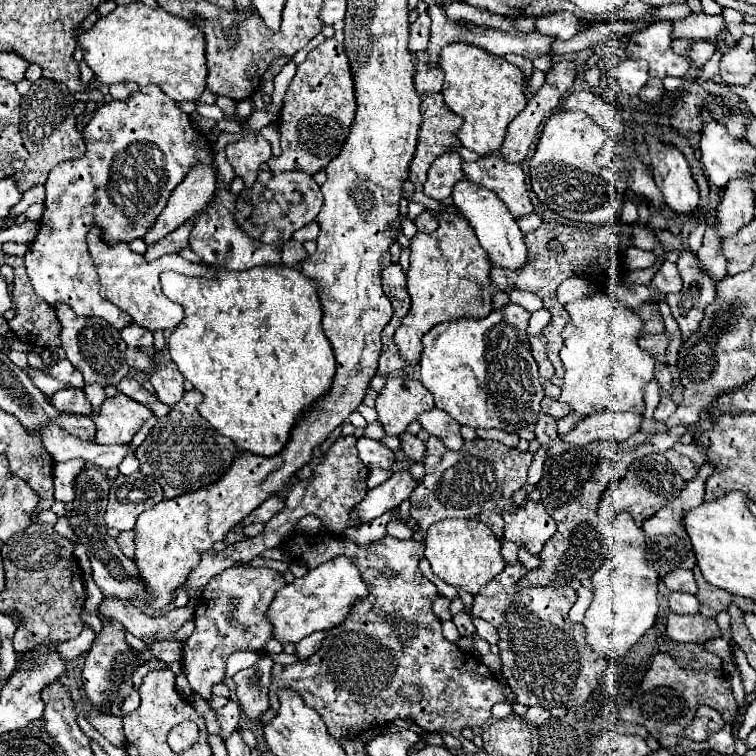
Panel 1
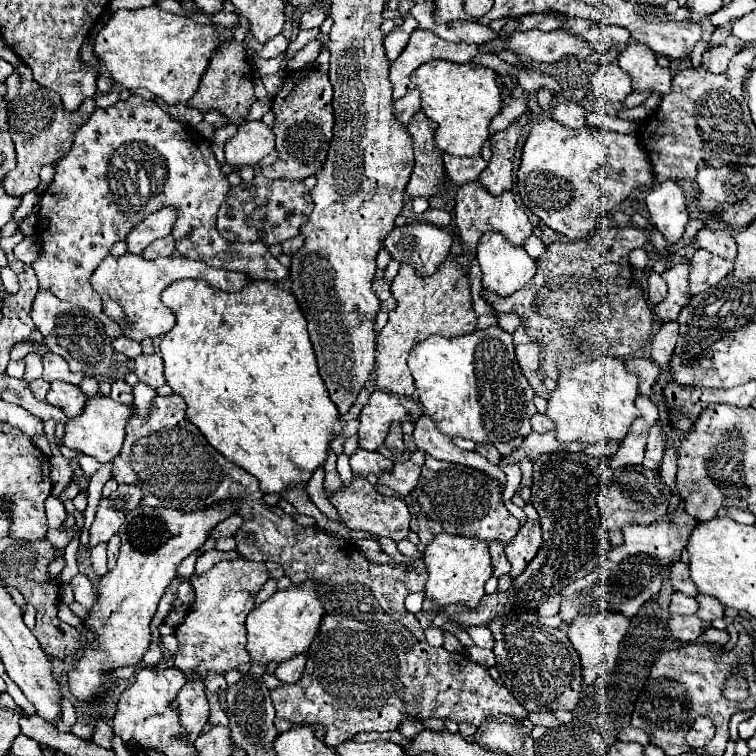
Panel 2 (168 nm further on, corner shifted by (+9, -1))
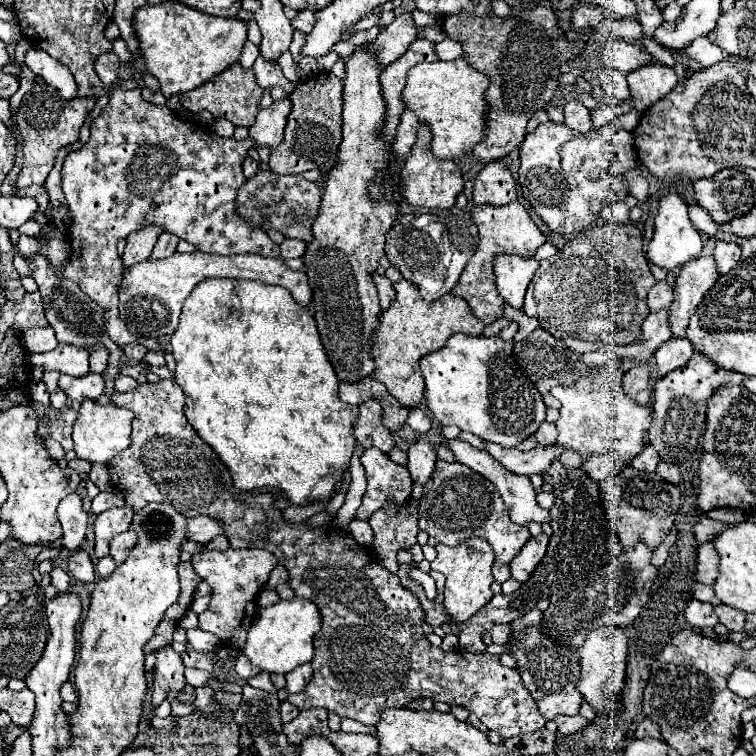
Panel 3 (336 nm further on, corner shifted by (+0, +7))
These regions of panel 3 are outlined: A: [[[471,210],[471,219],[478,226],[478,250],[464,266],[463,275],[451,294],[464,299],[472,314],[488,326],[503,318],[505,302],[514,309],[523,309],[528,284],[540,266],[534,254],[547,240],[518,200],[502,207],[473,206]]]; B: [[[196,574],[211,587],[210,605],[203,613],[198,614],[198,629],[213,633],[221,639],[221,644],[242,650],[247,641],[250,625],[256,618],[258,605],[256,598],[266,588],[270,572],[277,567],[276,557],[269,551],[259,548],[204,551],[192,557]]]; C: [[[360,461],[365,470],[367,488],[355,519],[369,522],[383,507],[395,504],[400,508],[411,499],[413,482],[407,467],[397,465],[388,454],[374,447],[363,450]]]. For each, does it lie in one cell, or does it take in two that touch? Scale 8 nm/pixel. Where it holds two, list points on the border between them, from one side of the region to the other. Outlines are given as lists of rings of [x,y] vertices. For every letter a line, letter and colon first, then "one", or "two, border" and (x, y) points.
A: two, border (533, 258), (523, 258), (517, 254), (501, 254), (494, 261), (496, 290), (505, 301)
B: one
C: one

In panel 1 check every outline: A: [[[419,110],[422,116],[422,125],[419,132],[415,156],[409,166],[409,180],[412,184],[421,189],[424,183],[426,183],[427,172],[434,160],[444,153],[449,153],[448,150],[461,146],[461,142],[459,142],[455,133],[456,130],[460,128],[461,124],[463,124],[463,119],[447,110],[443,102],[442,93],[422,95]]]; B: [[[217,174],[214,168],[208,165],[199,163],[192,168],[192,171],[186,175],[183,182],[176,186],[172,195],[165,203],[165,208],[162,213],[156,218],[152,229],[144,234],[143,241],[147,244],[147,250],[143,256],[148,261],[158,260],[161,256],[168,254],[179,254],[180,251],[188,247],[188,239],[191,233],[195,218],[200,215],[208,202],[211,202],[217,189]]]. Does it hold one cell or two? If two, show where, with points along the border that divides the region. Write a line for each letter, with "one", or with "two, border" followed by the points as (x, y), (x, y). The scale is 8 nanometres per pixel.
A: one
B: two, border (193, 219), (188, 219), (158, 241), (147, 246)

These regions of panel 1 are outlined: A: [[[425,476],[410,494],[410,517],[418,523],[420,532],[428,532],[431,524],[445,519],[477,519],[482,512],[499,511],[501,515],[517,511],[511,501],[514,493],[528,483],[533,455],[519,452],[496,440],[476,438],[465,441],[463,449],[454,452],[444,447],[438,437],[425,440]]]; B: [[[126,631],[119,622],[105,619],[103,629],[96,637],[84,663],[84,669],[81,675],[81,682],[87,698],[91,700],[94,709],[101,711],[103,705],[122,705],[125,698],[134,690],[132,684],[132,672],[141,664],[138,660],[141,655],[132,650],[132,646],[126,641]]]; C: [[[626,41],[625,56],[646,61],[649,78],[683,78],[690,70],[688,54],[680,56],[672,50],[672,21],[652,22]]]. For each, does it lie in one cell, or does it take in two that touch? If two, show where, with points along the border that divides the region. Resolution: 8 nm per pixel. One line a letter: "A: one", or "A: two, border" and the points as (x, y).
A: one
B: one
C: one

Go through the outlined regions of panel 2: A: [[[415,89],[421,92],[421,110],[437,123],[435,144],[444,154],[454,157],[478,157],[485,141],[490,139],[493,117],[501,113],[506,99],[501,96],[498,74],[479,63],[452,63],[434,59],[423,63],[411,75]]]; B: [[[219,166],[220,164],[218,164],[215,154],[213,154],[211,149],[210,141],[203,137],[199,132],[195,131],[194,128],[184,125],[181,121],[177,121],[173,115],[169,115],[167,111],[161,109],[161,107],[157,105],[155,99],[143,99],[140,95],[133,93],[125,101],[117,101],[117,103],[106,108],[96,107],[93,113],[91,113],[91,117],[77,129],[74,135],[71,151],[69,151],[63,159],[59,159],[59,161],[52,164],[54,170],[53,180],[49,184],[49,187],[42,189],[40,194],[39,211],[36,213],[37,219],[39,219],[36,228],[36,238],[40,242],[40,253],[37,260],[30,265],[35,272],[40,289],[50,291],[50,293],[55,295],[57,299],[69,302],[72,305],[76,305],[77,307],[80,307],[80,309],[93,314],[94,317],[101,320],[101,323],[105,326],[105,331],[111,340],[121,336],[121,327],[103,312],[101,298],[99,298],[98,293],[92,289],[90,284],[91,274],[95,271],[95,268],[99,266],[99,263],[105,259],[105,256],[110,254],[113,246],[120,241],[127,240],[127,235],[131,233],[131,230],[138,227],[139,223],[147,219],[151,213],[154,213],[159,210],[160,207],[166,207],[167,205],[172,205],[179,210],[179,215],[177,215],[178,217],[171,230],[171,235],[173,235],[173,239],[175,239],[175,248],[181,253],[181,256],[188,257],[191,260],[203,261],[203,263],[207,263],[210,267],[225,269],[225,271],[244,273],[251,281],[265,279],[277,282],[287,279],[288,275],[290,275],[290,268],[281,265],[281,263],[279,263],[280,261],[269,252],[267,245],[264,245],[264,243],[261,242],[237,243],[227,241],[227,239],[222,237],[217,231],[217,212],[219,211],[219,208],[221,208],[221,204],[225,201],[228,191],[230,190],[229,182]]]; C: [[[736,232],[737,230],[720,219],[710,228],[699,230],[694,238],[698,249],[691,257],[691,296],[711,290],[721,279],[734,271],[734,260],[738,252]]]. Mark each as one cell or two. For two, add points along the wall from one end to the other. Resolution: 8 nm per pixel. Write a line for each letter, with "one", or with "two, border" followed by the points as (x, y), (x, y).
A: one
B: one
C: two, border (698, 248), (706, 248), (716, 255), (733, 260)

